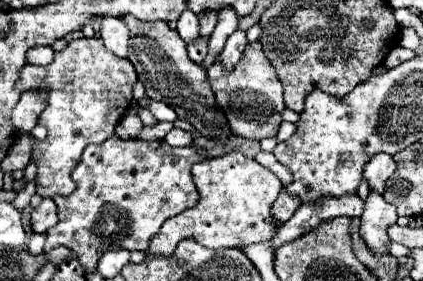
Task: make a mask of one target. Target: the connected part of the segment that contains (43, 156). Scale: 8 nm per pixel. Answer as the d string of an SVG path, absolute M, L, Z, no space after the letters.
M100 37L74 39L66 49L58 51L48 65L24 65L16 83L18 93L34 91L46 93L46 107L38 117L38 125L48 129L48 137L38 141L32 137L32 163L36 163L36 193L40 197L66 197L74 191L70 177L72 169L80 161L84 147L102 145L116 131L116 125L124 117L132 101L132 87L138 81L136 69L130 59L110 53Z

